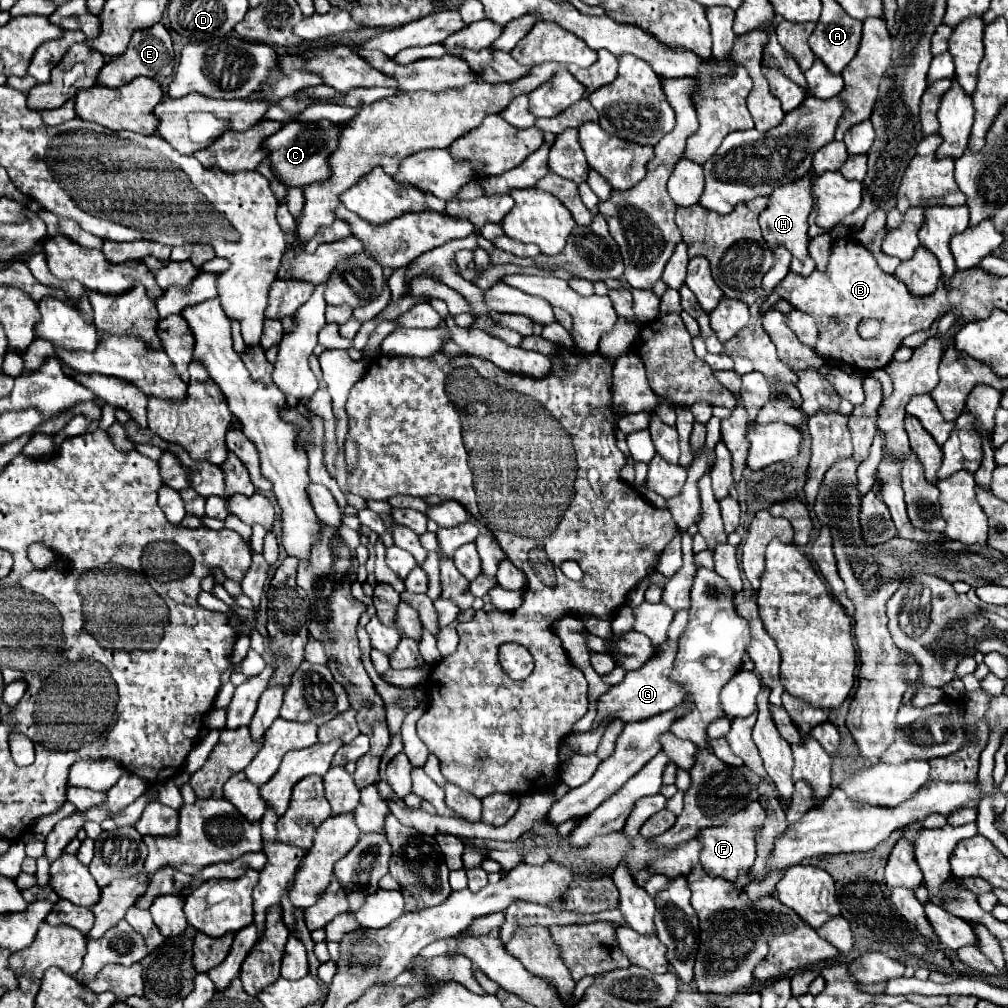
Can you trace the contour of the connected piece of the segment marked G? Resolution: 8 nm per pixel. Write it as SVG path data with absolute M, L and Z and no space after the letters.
M665 641L665 643L661 643L657 647L657 655L653 655L641 669L627 671L625 679L619 685L611 687L611 691L607 691L599 699L597 717L595 717L593 729L603 719L615 719L615 717L619 717L621 721L629 723L629 721L641 721L641 719L647 719L647 717L653 717L653 715L659 715L663 711L669 711L669 709L677 707L683 701L683 697L685 697L685 687L677 685L675 681L671 681L667 677L667 673L673 667L675 653L677 653L677 643Z

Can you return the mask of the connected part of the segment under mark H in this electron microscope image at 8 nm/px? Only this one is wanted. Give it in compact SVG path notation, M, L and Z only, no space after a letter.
M809 175L801 177L799 181L781 185L779 189L775 189L771 193L771 203L759 215L759 225L761 225L763 239L767 241L767 245L771 249L785 247L799 261L805 261L809 257L809 253L807 253L807 243L809 243L809 237L807 237L807 217L809 217L809 213L813 209L813 199L811 199L809 191L811 191Z

